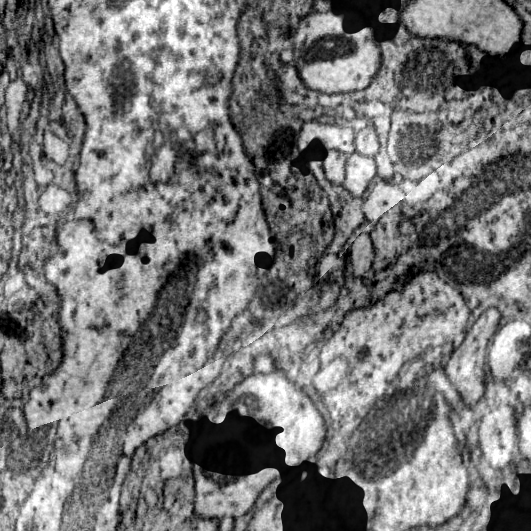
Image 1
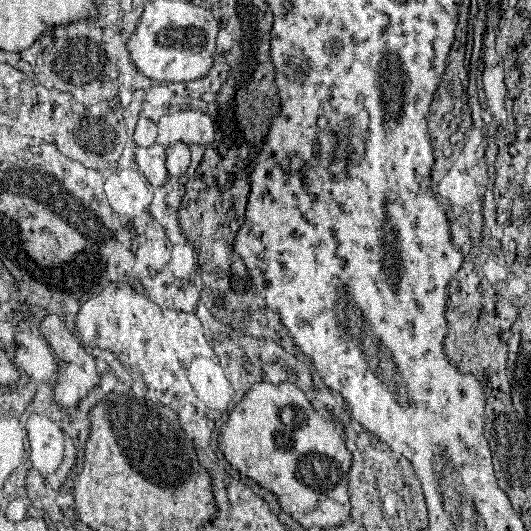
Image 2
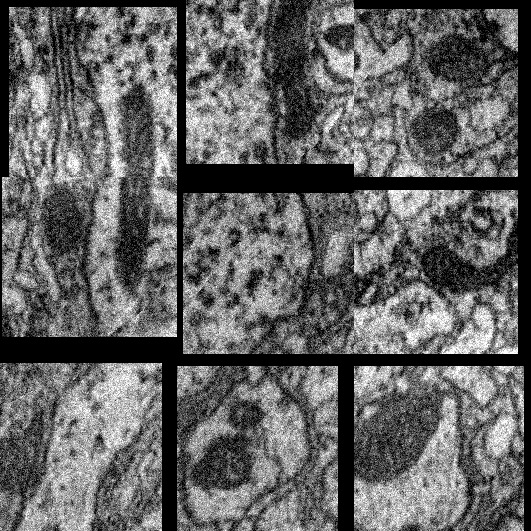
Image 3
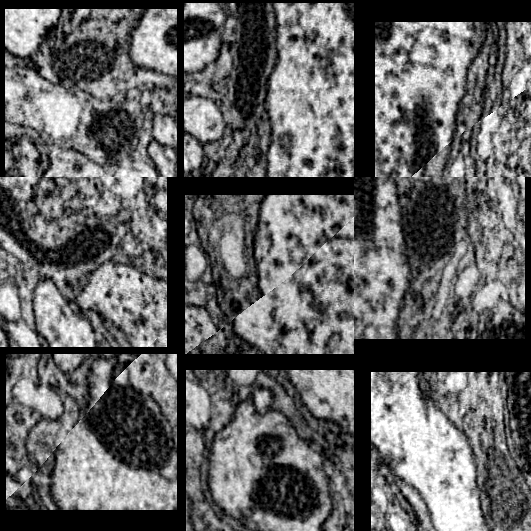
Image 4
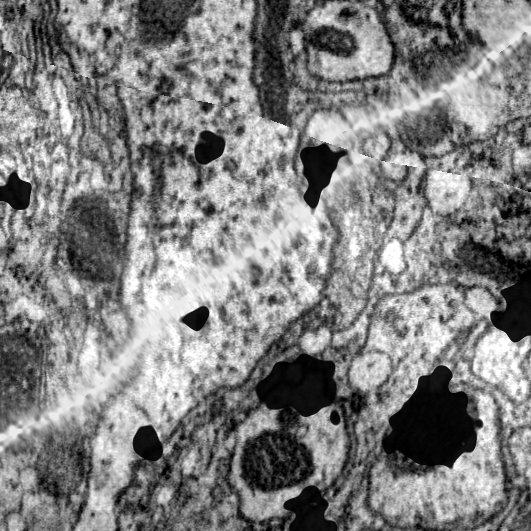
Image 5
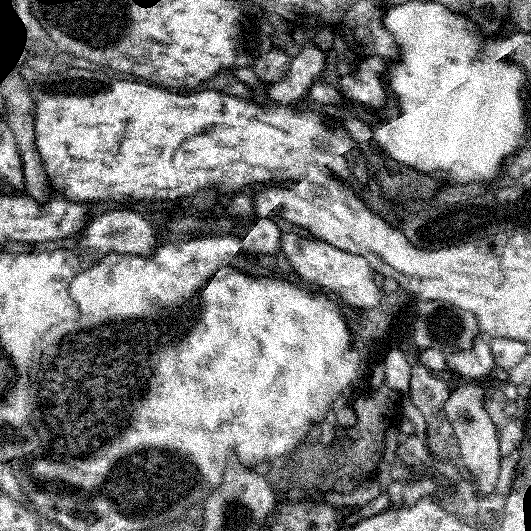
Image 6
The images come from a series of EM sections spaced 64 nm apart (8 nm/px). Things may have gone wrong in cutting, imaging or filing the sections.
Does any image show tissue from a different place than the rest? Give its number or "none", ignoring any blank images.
6

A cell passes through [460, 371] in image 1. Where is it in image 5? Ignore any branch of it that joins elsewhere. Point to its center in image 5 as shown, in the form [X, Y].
[500, 354]

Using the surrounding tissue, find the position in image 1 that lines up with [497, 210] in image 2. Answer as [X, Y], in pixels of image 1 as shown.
[17, 220]

